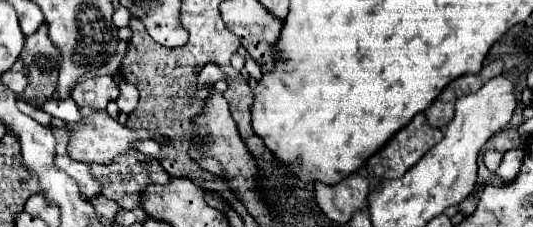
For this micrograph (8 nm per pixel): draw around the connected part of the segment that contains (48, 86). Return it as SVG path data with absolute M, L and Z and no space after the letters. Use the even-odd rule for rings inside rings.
M45 23L25 39L21 59L27 71L27 87L21 95L29 105L39 109L41 103L55 93L55 79L59 69L59 51L49 41Z

